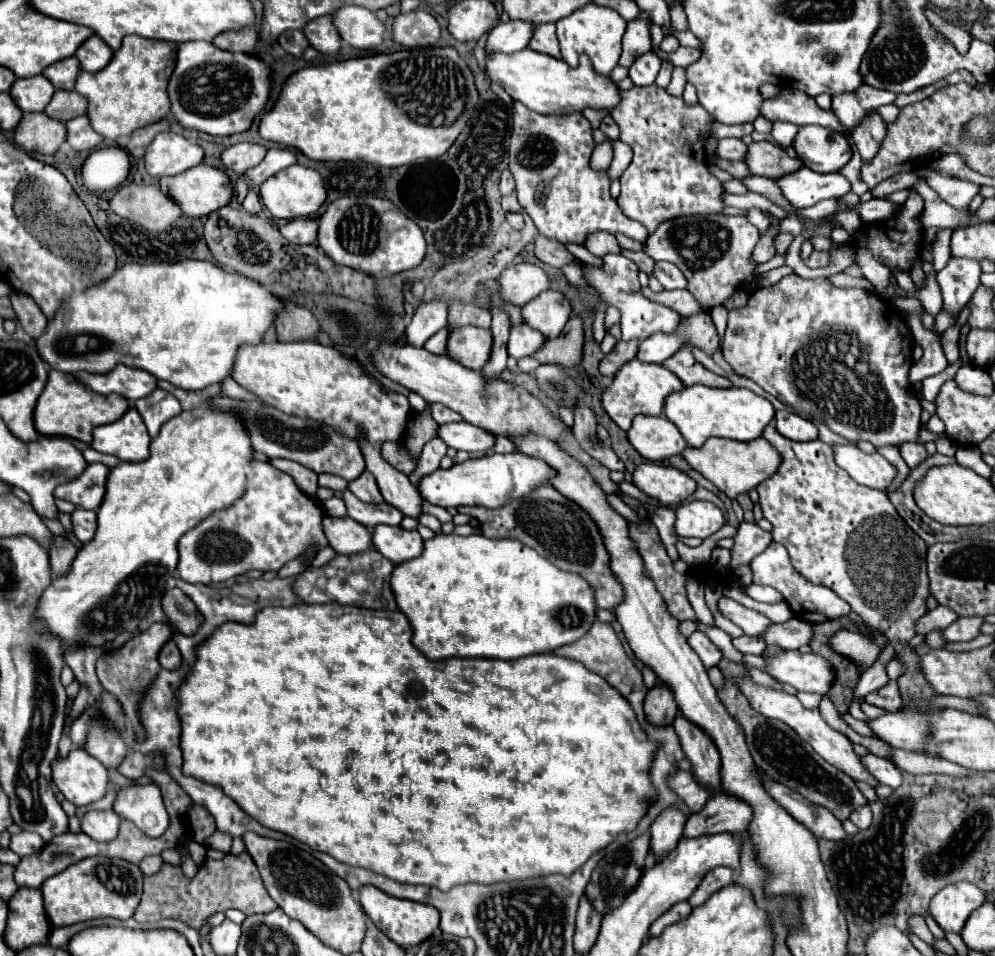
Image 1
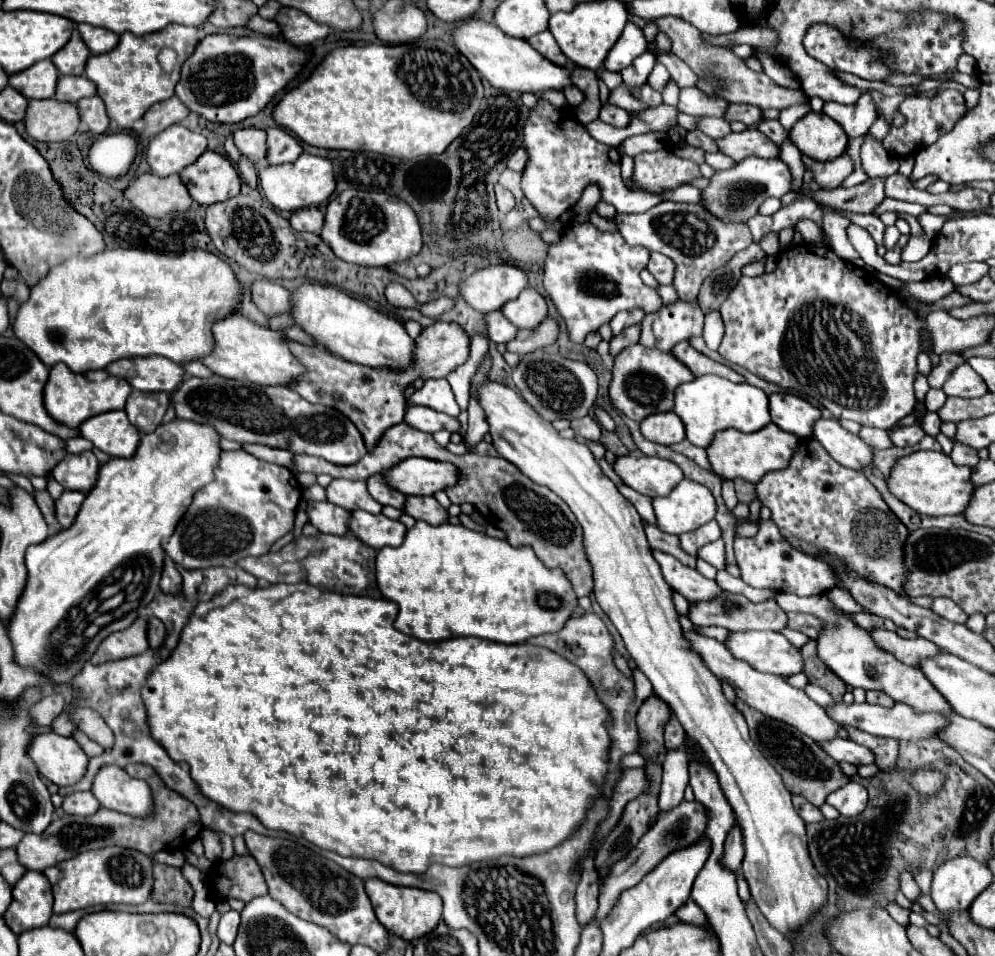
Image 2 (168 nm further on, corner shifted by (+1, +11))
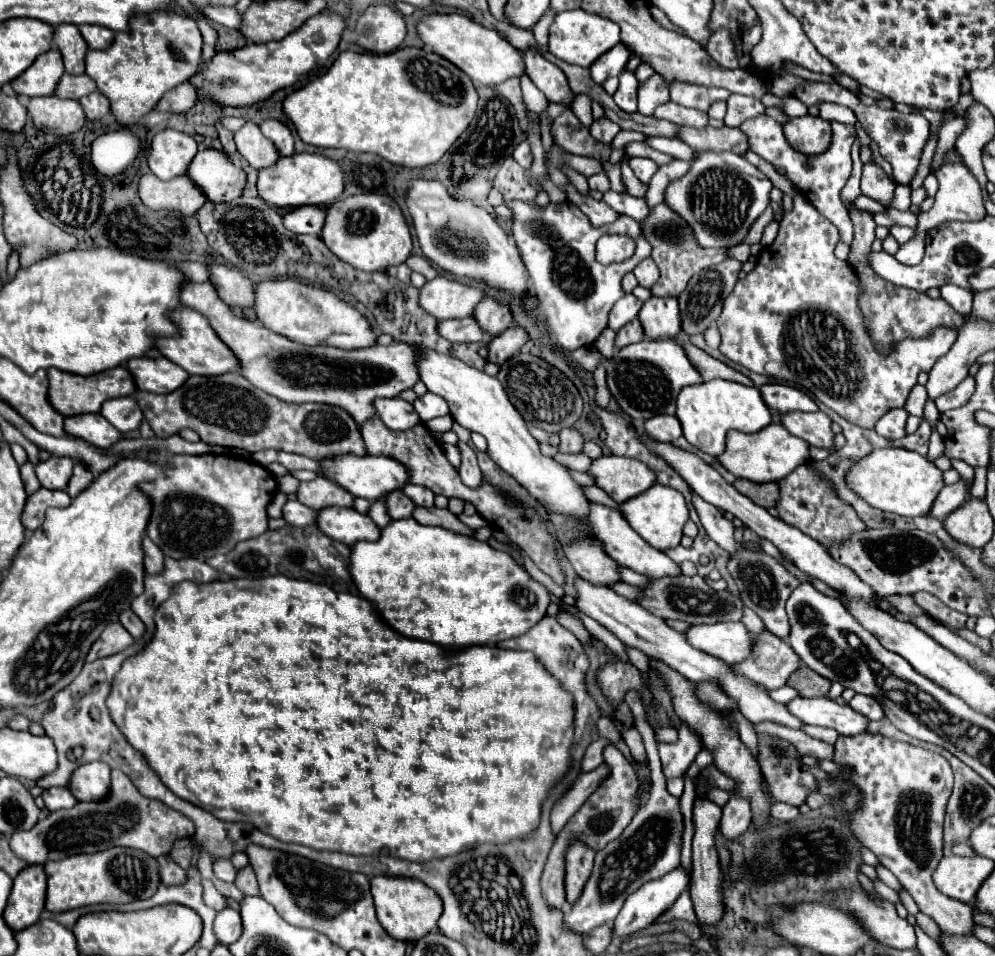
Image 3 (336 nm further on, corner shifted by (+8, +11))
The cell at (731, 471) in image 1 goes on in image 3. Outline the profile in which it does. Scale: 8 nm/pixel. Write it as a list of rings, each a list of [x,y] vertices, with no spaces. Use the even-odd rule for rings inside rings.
[[[772,422],[754,434],[742,434],[736,430],[728,432],[726,450],[718,456],[718,462],[728,472],[732,472],[736,478],[744,478],[750,482],[778,482],[804,460],[810,460],[808,444],[804,444],[804,440],[800,440],[798,436],[792,436],[780,422]]]

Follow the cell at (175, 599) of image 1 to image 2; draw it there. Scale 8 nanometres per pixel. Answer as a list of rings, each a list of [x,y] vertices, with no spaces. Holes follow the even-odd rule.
[[[167,556],[165,566],[163,566],[163,576],[161,576],[161,590],[173,594],[173,590],[177,590],[179,584],[181,584],[181,574],[179,574],[175,562]]]

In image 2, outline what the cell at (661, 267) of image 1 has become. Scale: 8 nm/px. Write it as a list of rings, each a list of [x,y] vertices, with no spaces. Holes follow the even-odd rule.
[[[655,252],[651,254],[651,260],[647,264],[647,270],[653,274],[653,278],[659,284],[671,284],[673,282],[673,272],[675,272],[675,264],[671,258]]]

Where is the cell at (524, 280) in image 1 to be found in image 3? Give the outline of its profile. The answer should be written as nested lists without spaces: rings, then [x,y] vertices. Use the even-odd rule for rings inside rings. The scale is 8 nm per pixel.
[[[438,276],[422,286],[420,304],[438,320],[448,320],[472,316],[484,296],[486,290],[478,284],[468,286],[468,282]]]

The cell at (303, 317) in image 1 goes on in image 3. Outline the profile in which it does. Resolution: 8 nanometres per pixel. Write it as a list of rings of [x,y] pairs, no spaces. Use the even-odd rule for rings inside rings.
[[[210,264],[210,282],[216,286],[220,298],[228,306],[238,306],[238,308],[252,308],[254,306],[256,284],[250,278],[242,276],[240,270]]]

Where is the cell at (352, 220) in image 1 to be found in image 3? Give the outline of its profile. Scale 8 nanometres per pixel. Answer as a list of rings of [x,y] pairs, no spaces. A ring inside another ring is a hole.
[[[358,194],[332,204],[320,238],[340,260],[366,272],[400,266],[412,252],[412,236],[406,218],[398,204],[384,194]]]

